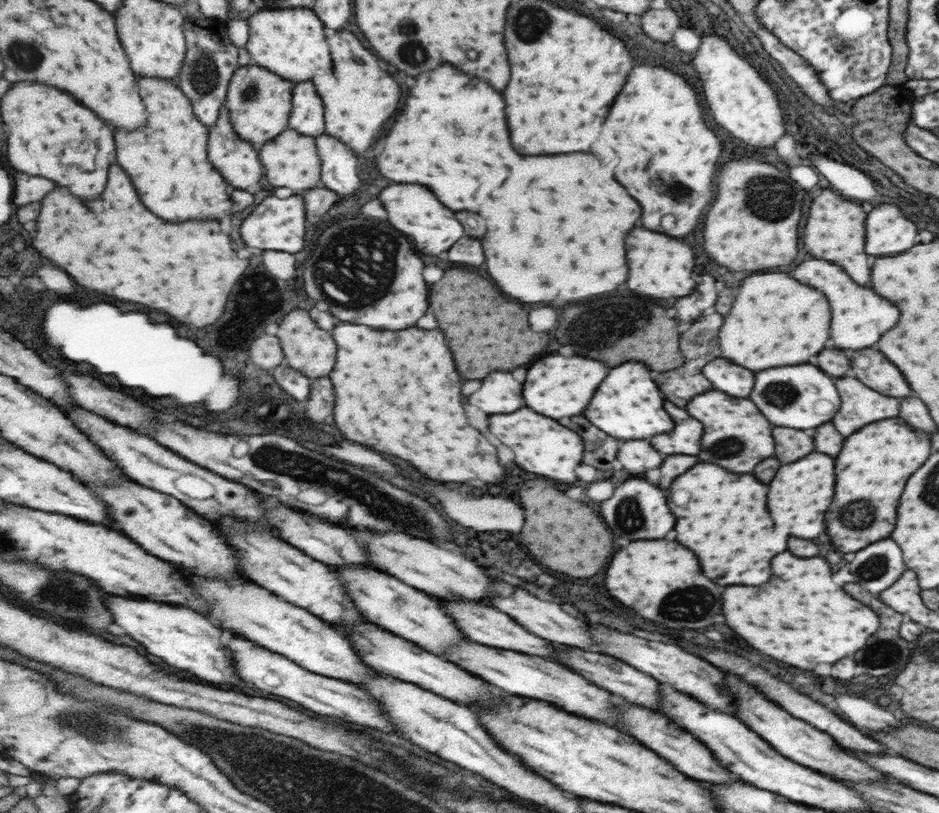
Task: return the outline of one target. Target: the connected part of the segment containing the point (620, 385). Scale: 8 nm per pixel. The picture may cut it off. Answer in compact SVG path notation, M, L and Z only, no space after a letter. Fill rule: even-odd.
M627 362L611 368L607 380L603 380L603 388L595 392L595 400L591 400L591 408L587 408L583 416L593 426L619 440L641 440L673 430L671 418L663 410L661 392L649 378L649 370L639 362Z

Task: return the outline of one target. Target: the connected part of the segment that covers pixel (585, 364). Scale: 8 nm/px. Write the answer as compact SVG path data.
M547 356L537 360L527 368L527 376L523 382L523 396L527 396L527 408L539 412L541 416L551 416L553 420L579 416L587 402L591 400L595 388L607 374L607 366L597 360L587 360L581 356Z

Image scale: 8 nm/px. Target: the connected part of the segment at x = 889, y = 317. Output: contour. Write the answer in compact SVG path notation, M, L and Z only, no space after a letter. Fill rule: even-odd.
M825 260L801 262L799 266L795 266L791 276L795 276L795 280L799 280L801 284L819 288L819 292L827 292L827 300L831 300L831 316L835 316L835 320L831 320L831 342L835 348L841 348L841 350L869 348L871 344L879 340L881 334L893 328L899 318L899 310L893 304L879 298L871 290L853 284L847 278L847 274L841 272L839 266L829 264Z

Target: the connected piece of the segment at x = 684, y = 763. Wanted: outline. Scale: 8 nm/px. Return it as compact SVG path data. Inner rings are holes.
M623 704L619 708L623 712L623 728L627 730L627 734L635 736L641 744L647 744L647 748L651 748L653 752L659 752L659 756L663 756L665 760L669 760L671 764L675 764L675 768L679 768L679 772L691 774L697 780L705 780L705 782L717 782L717 784L739 782L737 776L733 776L729 770L725 770L713 758L713 754L705 748L703 742L699 742L693 734L689 734L683 728L679 728L669 718L663 718L661 714L657 714L653 710L639 708L639 706L633 706L633 704Z

